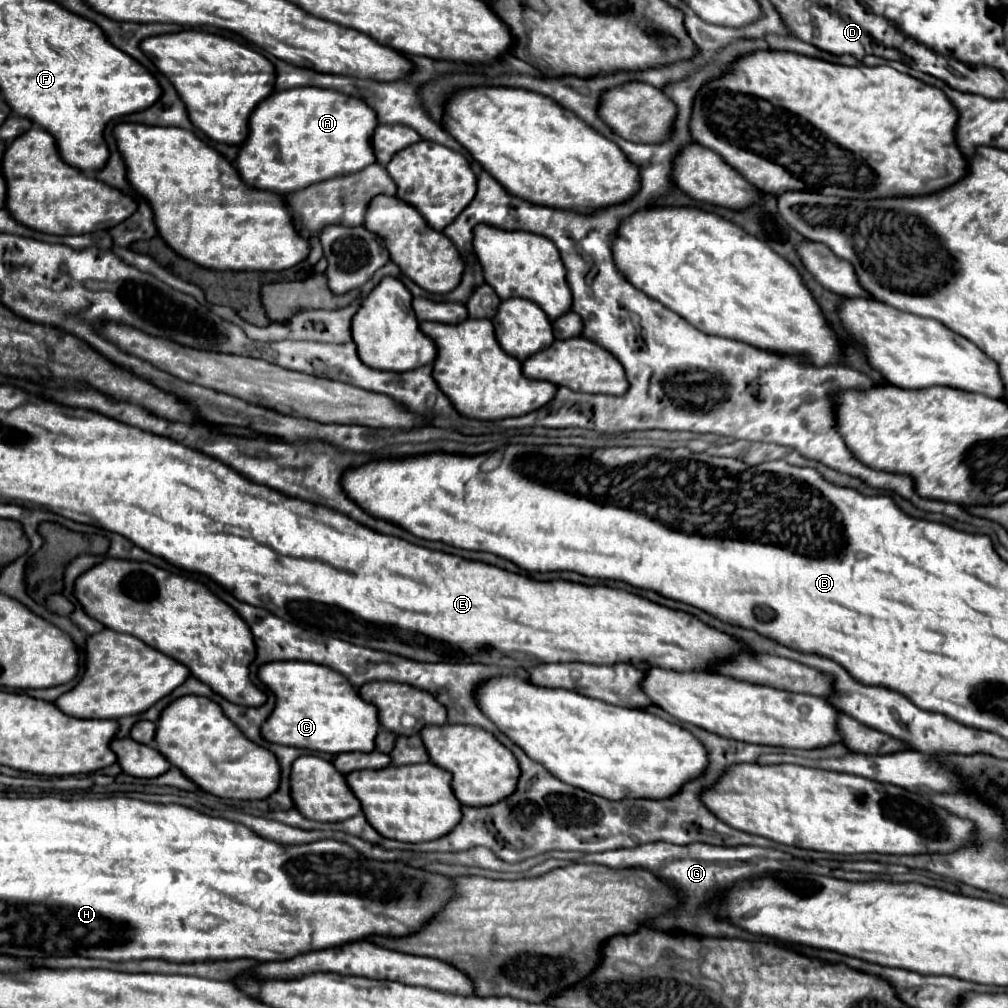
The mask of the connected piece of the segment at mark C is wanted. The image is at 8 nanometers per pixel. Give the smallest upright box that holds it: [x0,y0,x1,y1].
[258,662,380,754]

